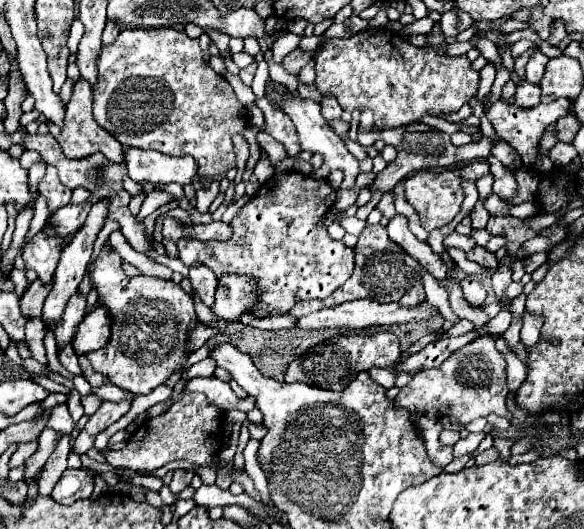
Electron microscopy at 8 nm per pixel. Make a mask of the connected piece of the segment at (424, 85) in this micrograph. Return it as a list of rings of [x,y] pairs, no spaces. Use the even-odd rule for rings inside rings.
[[[435,23],[433,33],[429,33],[429,41],[433,47],[417,49],[413,45],[405,45],[403,37],[389,31],[387,27],[365,29],[349,39],[327,39],[323,49],[315,57],[315,65],[317,65],[315,85],[323,95],[329,95],[329,93],[335,95],[339,105],[349,113],[353,109],[373,111],[375,125],[381,129],[395,129],[395,127],[413,123],[421,119],[425,113],[441,115],[441,113],[459,111],[471,99],[471,95],[477,93],[479,73],[473,71],[471,61],[465,55],[461,57],[439,55],[439,47],[443,47],[443,41],[445,41],[439,29],[439,23]]]

